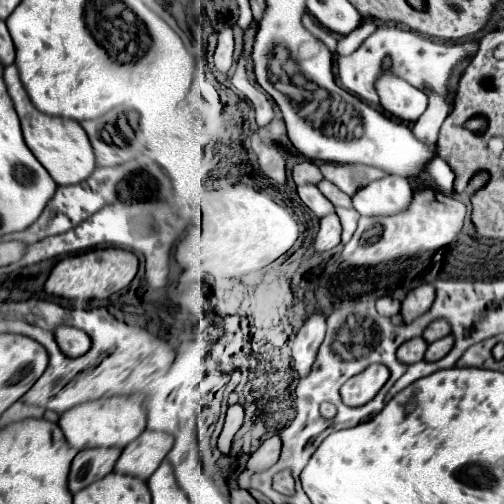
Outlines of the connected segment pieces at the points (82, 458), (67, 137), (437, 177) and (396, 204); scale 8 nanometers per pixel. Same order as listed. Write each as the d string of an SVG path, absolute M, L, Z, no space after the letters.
M92 448L78 452L76 458L72 460L70 476L68 476L68 486L70 492L76 494L82 488L90 486L96 480L102 480L106 474L114 470L114 464L120 456L120 448Z
M6 66L4 68L4 80L6 80L6 86L8 86L8 94L14 102L14 108L18 112L20 122L22 122L22 132L24 132L26 146L32 150L36 160L48 170L48 174L54 178L54 182L58 186L84 182L92 174L92 170L96 168L94 166L94 152L92 152L92 146L90 146L90 140L88 140L84 128L74 120L52 118L52 116L46 116L46 114L38 112L32 106L26 90L24 90L20 78L18 78L16 66Z
M436 156L428 166L426 166L426 178L436 182L436 188L442 190L444 194L454 194L454 172L452 168L440 158Z
M384 176L358 190L352 200L362 216L394 216L404 212L414 198L414 186L408 178Z

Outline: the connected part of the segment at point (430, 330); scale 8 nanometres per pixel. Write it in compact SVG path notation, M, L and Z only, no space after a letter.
M440 318L440 320L434 320L434 322L424 330L422 336L426 338L426 342L434 342L434 340L438 340L438 338L444 338L448 332L450 332L450 322L444 320L444 318Z

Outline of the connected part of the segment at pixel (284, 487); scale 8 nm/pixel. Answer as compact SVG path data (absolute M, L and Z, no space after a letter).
M282 470L282 472L276 472L272 476L272 488L284 496L292 496L294 492L294 478L290 476L288 470Z

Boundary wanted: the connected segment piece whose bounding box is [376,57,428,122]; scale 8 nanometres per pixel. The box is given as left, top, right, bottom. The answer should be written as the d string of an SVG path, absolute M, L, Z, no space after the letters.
M386 57L383 61L383 73L376 80L376 92L380 96L380 104L392 116L404 122L416 122L426 106L428 98L422 90L410 86L406 80L394 76L390 71L391 60Z

